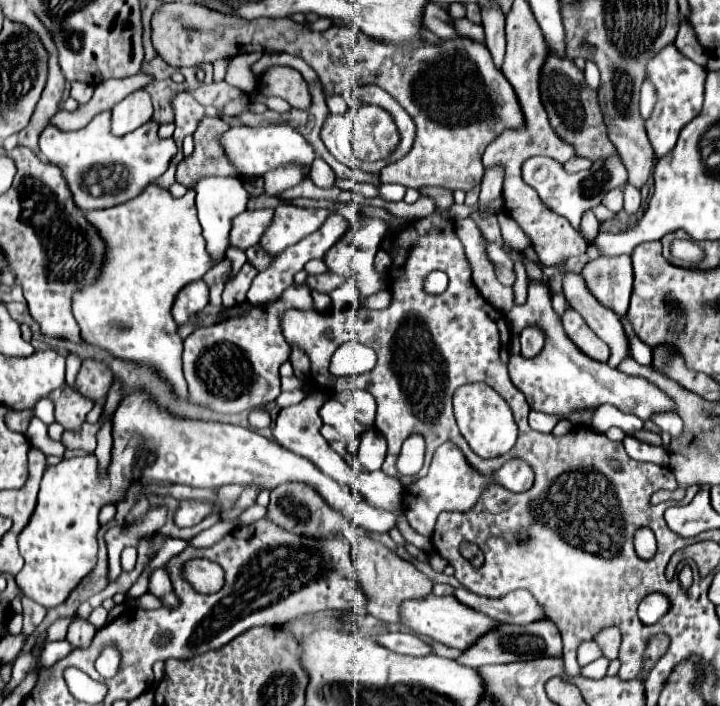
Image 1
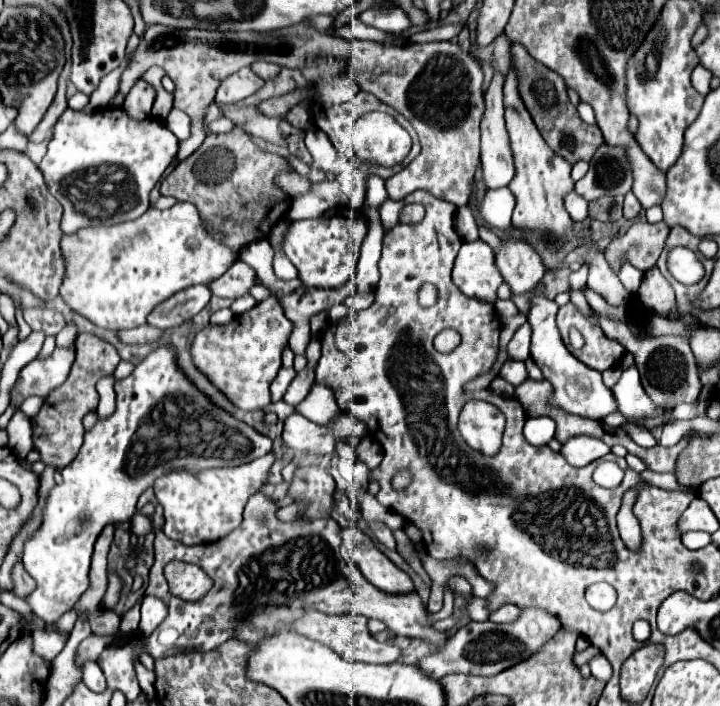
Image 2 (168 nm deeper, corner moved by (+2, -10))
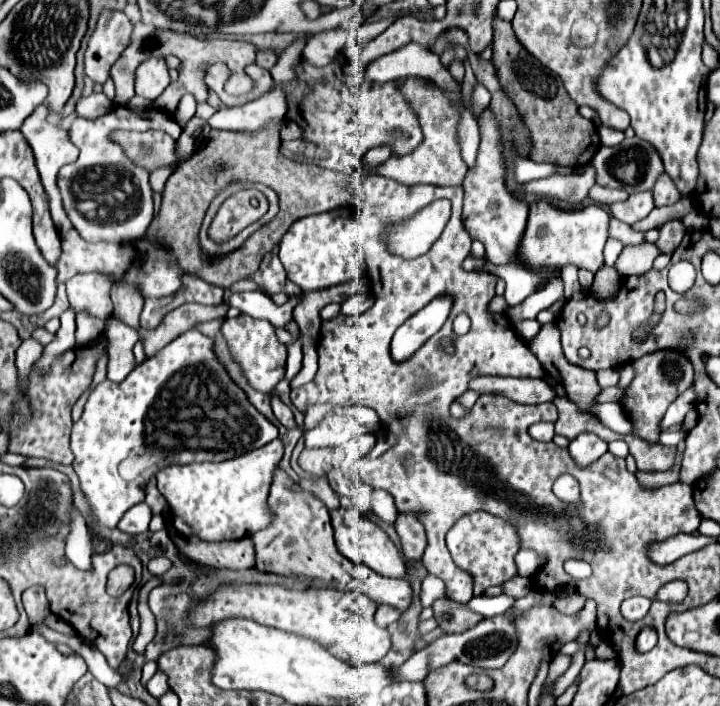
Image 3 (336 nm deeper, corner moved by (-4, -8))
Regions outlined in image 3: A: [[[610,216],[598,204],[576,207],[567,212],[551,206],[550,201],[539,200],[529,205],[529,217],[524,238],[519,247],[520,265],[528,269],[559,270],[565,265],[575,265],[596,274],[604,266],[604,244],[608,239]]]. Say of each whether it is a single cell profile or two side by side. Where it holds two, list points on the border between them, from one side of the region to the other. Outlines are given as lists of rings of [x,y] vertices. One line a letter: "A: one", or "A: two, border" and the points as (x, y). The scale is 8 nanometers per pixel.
A: one

